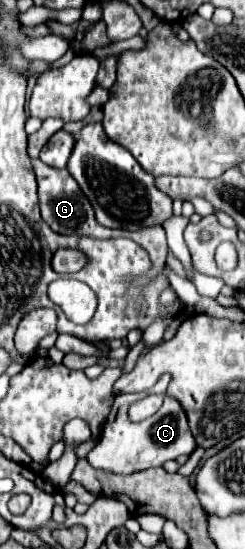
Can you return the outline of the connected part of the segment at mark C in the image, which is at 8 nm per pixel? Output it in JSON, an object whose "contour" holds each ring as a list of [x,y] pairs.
{"contour":[[[117,394],[115,396],[115,402],[113,402],[113,408],[111,408],[111,414],[107,416],[107,422],[103,426],[103,434],[101,434],[101,440],[97,442],[97,446],[87,454],[87,460],[93,468],[101,468],[105,472],[111,472],[111,474],[121,474],[121,476],[129,476],[129,474],[135,474],[135,472],[141,472],[141,470],[147,470],[147,468],[153,468],[153,466],[161,466],[163,462],[167,460],[175,460],[177,456],[181,454],[191,454],[195,450],[195,440],[193,440],[193,434],[189,432],[189,426],[187,426],[187,416],[181,408],[181,404],[177,404],[177,400],[171,400],[167,398],[165,404],[147,420],[141,420],[141,422],[131,422],[129,420],[129,406],[133,404],[133,400],[139,400],[135,398],[135,394]]]}

